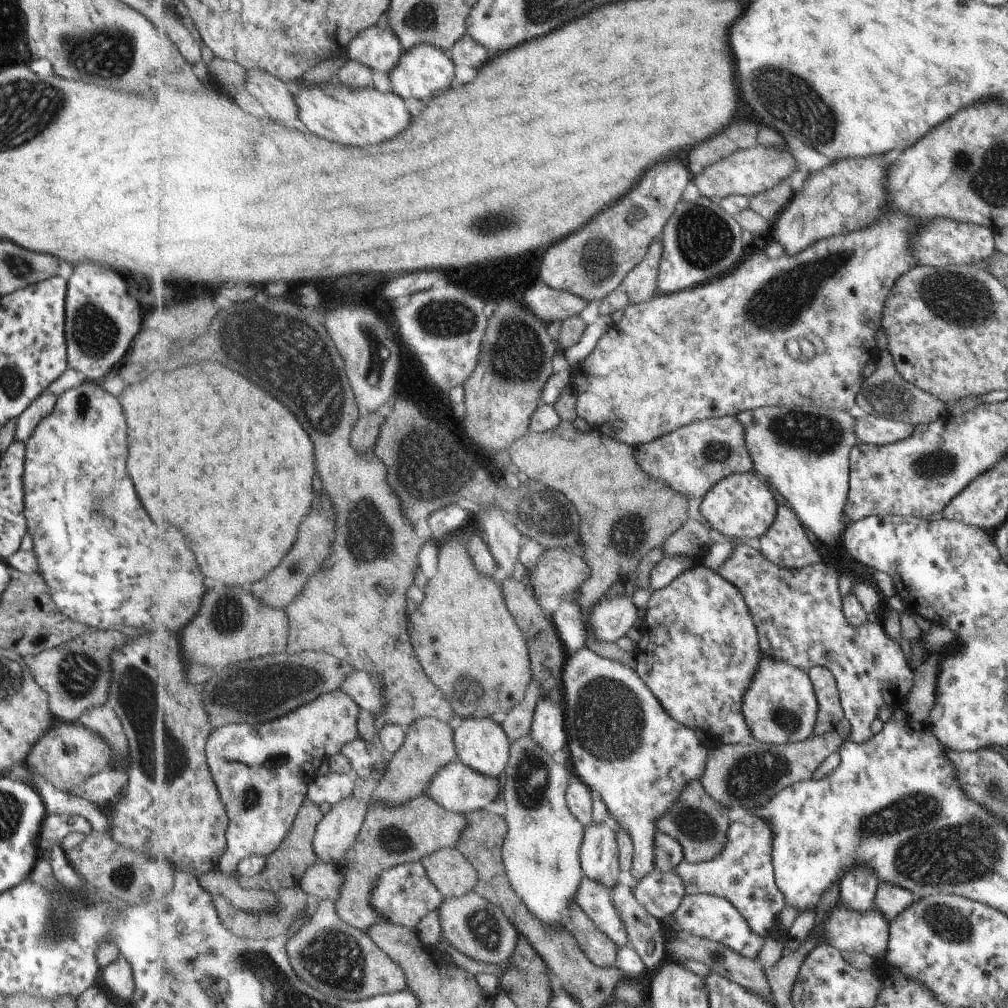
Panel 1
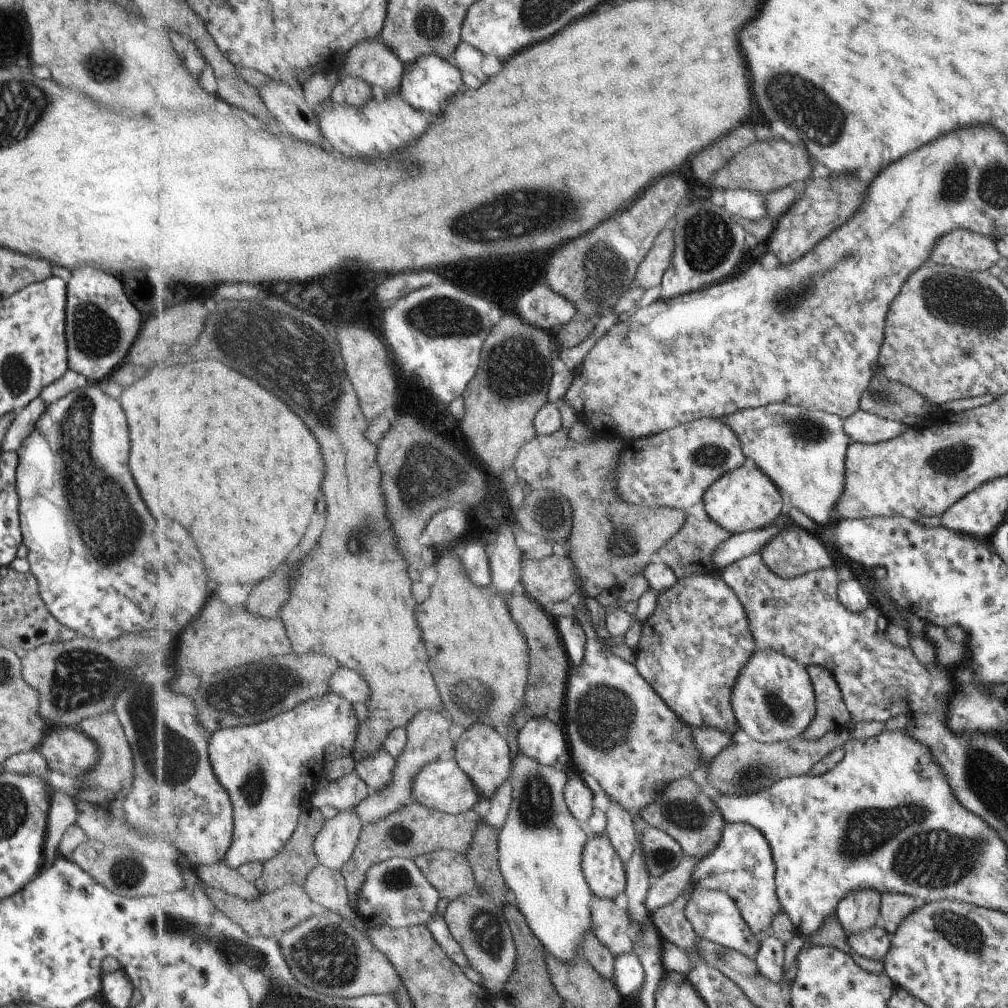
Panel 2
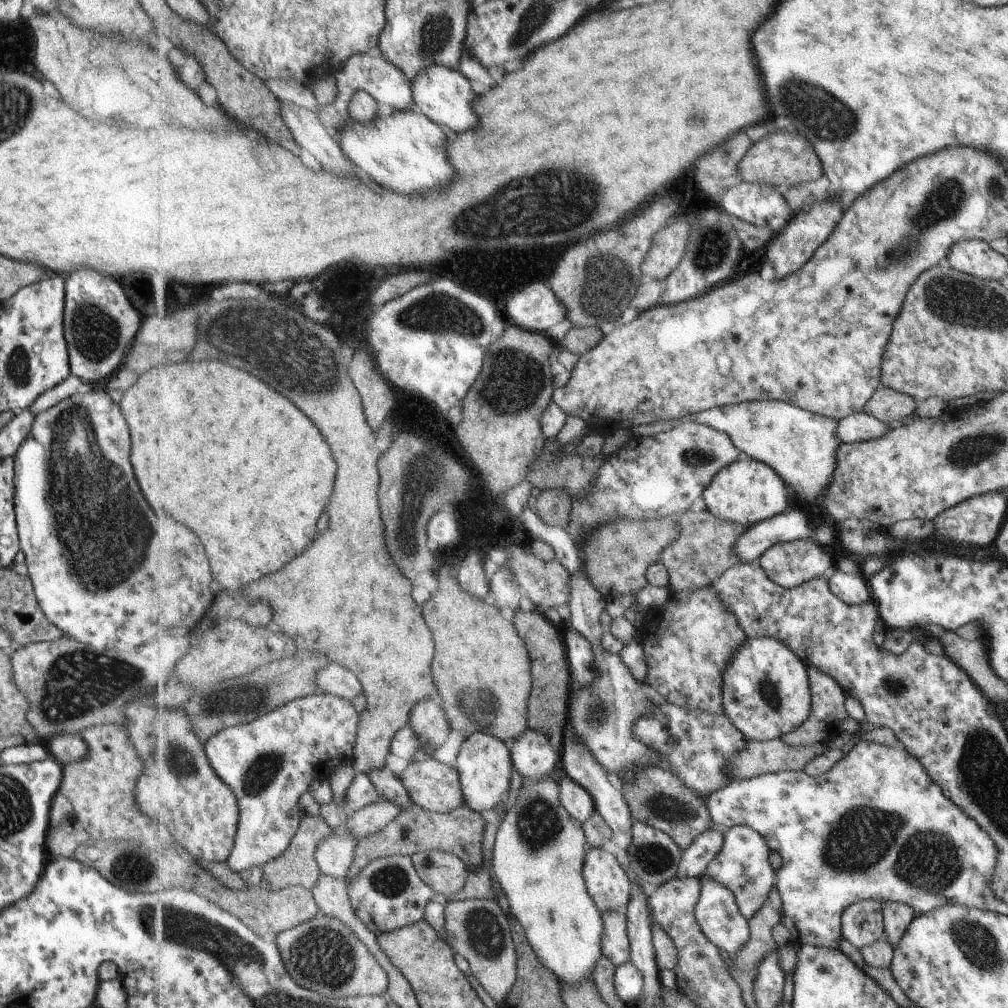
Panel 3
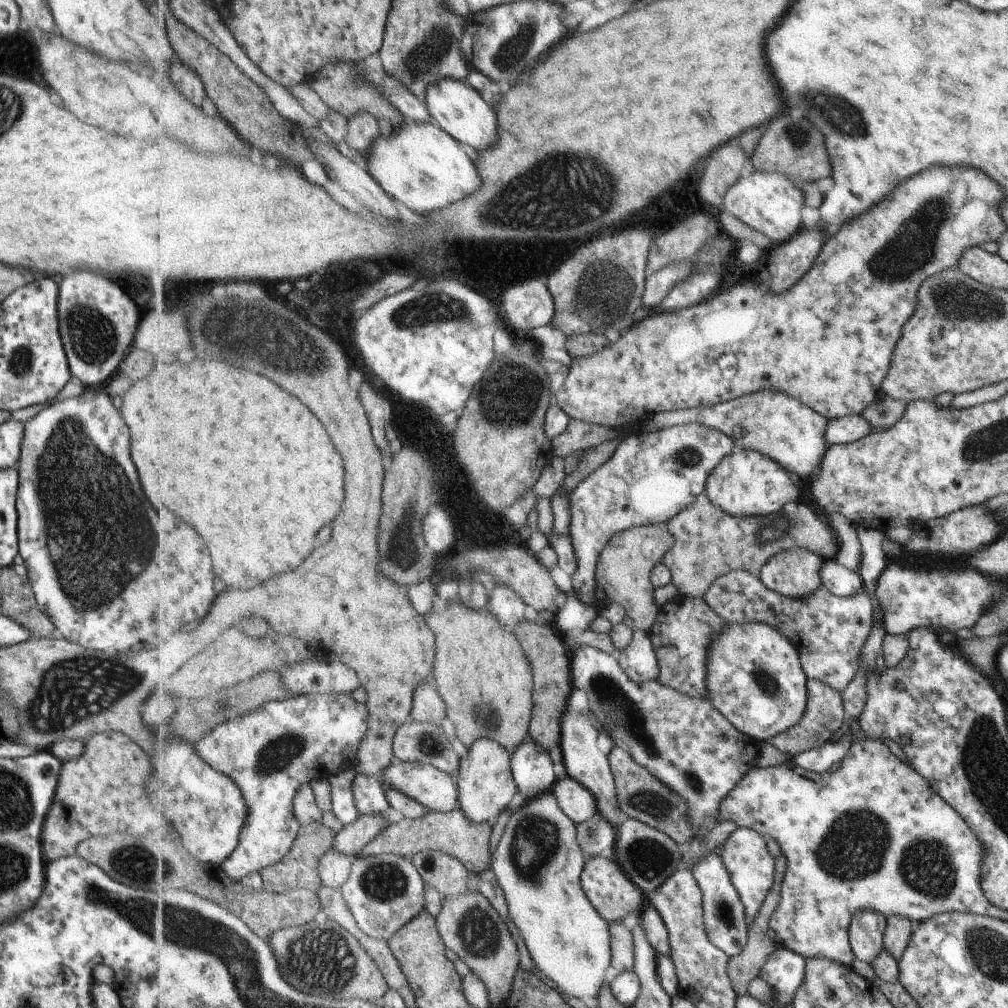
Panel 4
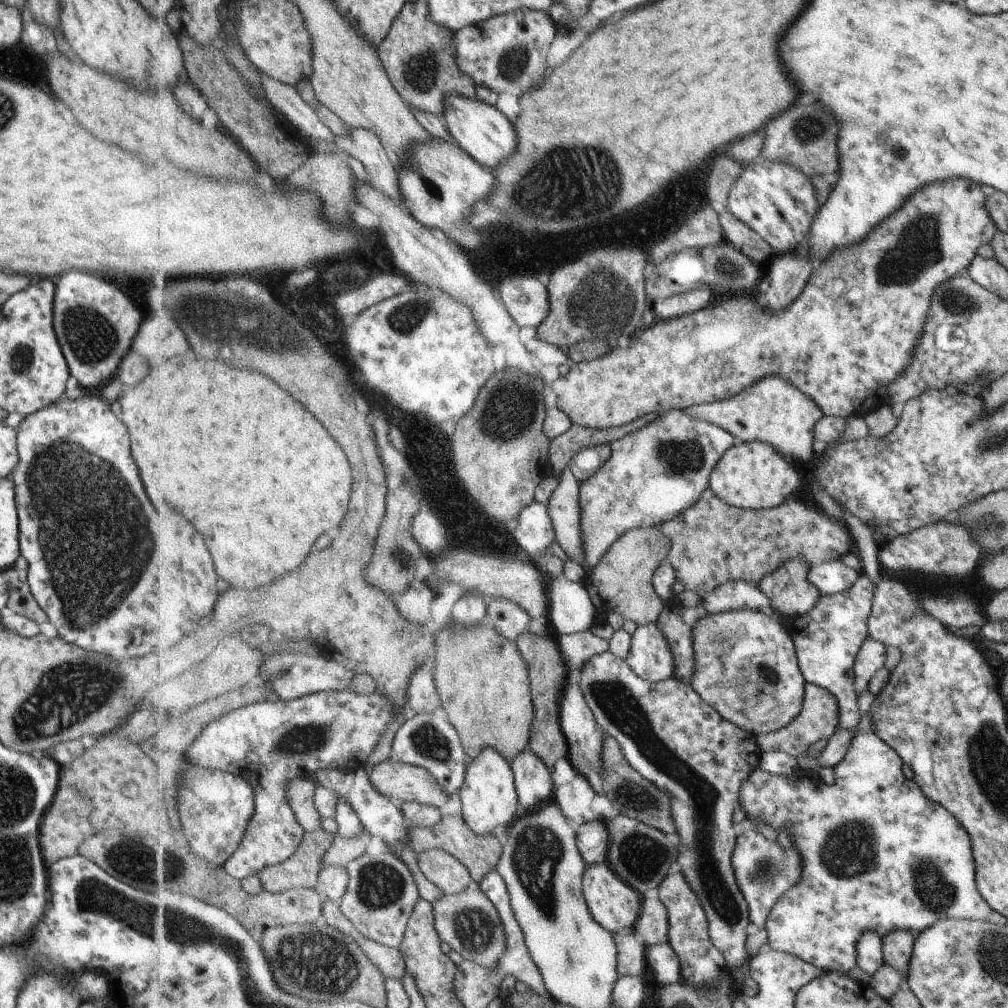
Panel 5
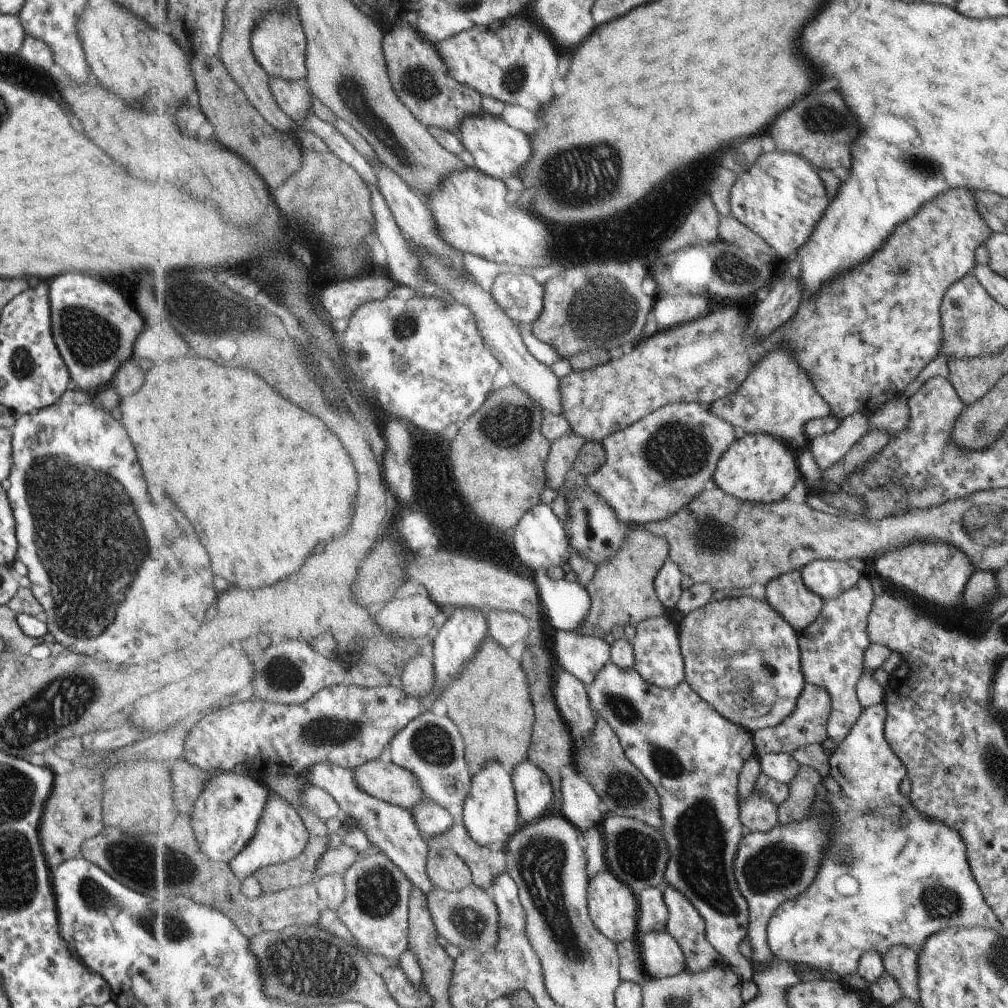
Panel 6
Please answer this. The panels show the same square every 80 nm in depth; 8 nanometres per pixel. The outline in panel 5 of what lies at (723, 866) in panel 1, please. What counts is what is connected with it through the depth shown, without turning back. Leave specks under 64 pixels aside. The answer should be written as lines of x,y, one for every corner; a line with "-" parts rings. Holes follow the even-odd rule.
757,829
748,830
738,835
732,865
739,888
748,902
751,926
754,929
765,928
766,922
776,902
800,879
802,875
802,856
791,844
785,852
779,844
769,842

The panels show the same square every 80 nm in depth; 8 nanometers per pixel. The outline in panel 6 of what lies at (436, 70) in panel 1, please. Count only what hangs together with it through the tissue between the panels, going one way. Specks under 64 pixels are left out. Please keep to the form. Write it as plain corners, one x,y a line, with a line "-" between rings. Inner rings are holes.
487,113
467,117
458,128
458,137
463,146
470,152
471,162
484,173
499,180
515,176
520,180
520,170
532,157
533,147
529,136
513,128
500,116

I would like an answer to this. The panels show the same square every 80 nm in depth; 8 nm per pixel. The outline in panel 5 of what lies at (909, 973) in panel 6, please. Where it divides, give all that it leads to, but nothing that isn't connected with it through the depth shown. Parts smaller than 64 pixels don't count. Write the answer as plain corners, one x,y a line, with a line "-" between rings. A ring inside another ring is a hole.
895,929
885,933
882,942
882,960
895,970
898,970
903,980
906,974
906,966
911,952
914,935
907,929

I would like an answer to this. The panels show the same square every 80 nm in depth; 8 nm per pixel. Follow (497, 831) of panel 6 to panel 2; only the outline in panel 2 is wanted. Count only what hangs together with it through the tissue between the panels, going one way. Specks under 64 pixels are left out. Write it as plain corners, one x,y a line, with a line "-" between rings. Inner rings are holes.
476,722
473,726
464,728
455,746
455,758
478,786
482,797
489,800
497,788
509,780
514,756
511,756
510,742
505,740
500,729
488,723

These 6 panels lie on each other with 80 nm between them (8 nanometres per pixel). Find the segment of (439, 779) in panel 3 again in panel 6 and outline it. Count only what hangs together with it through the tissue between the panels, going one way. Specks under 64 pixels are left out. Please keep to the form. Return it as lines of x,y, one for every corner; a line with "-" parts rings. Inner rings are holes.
377,759
355,770
360,789
374,797
403,808
427,802
419,777
396,762

